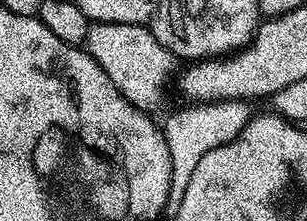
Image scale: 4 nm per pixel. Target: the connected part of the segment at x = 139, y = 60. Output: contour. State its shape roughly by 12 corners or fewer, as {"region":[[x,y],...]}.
{"region":[[89,24],[86,52],[149,115],[174,58],[147,25]]}

